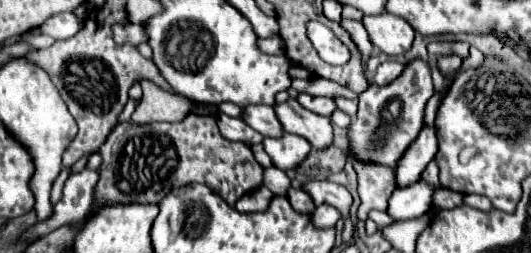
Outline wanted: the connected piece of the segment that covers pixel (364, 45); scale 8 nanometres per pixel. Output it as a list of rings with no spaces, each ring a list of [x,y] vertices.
[[[342,18],[340,24],[350,32],[352,40],[358,44],[358,49],[362,54],[362,61],[365,67],[371,57],[373,45],[369,40],[368,32],[366,32],[364,24],[360,20],[350,20],[350,18]]]

